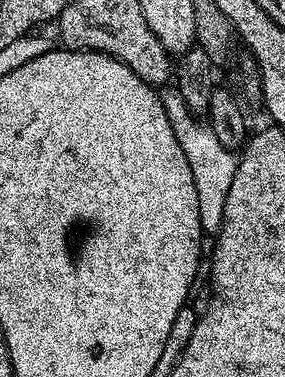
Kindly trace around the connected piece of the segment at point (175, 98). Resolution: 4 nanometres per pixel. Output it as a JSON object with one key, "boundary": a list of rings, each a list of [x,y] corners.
{"boundary":[[[163,88],[160,96],[164,103],[164,111],[168,115],[168,123],[172,123],[172,131],[176,131],[176,139],[180,147],[184,147],[184,155],[188,155],[188,163],[192,167],[196,183],[196,199],[200,199],[200,227],[203,234],[216,235],[224,223],[224,203],[228,203],[228,191],[232,188],[232,175],[236,175],[238,157],[235,150],[220,143],[209,124],[202,122],[201,125],[198,122],[201,120],[188,111],[177,88]]]}

